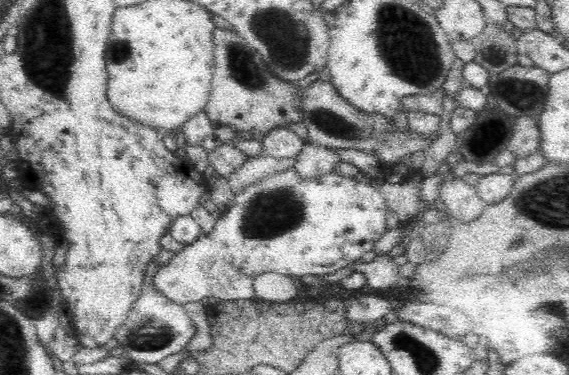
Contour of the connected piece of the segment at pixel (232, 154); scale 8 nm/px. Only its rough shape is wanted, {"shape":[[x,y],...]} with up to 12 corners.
{"shape":[[227,142],[206,154],[226,178],[251,154],[257,143]]}

